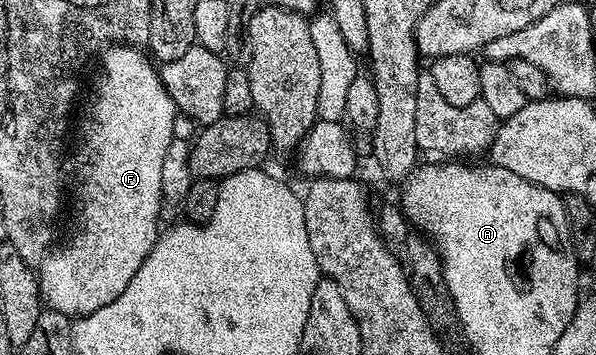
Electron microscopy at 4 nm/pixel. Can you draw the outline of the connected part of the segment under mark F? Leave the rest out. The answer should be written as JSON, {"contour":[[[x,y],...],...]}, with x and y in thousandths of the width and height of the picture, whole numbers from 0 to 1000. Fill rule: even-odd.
{"contour":[[[193,138],[191,149],[185,149],[181,163],[174,169],[180,177],[180,225],[173,242],[173,262],[166,276],[161,318],[153,330],[151,344],[143,352],[143,389],[131,397],[124,423],[124,499],[121,515],[131,530],[131,577],[138,577],[138,656],[144,656],[144,690],[122,690],[112,696],[106,713],[96,707],[86,710],[70,732],[70,744],[62,749],[60,777],[64,783],[64,823],[70,831],[70,845],[82,868],[104,879],[107,890],[119,899],[146,893],[154,876],[168,876],[168,865],[174,865],[181,854],[188,854],[188,842],[195,842],[201,831],[208,831],[208,808],[215,808],[215,797],[221,797],[221,786],[228,775],[228,763],[235,763],[235,752],[242,741],[242,730],[258,693],[260,679],[268,665],[268,642],[265,645],[265,597],[275,580],[275,558],[272,552],[272,530],[268,527],[268,459],[275,459],[275,425],[282,425],[282,403],[294,394],[290,380],[290,346],[295,327],[295,304],[292,285],[284,273],[284,262],[272,225],[267,217],[267,197],[252,200],[252,189],[245,183],[242,155],[221,146],[211,146],[210,138]]]}

